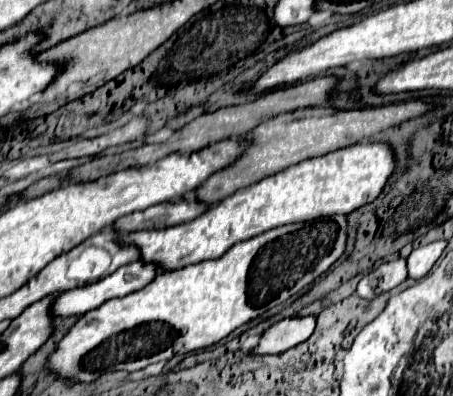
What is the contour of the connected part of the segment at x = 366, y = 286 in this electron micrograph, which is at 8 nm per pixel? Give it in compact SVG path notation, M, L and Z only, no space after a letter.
M395 259L379 265L369 275L365 275L357 285L357 295L363 299L375 299L377 295L391 291L405 279L407 279L405 259Z

